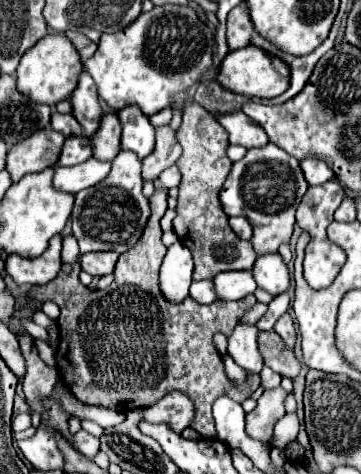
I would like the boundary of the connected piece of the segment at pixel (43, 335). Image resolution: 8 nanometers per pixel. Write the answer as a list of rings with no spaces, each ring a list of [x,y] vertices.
[[[25,318],[25,320],[21,320],[21,322],[23,322],[23,328],[25,328],[33,338],[41,338],[41,340],[49,342],[49,336],[47,336],[47,330],[45,330],[45,328],[33,324],[29,318]]]

